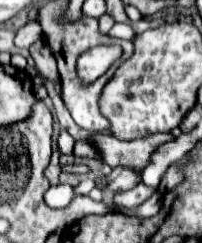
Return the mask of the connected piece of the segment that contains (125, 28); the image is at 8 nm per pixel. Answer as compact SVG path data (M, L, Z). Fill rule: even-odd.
M116 24L116 26L112 26L112 28L110 28L108 36L112 36L112 38L126 38L126 40L130 40L130 38L134 38L134 32L132 32L132 28L130 28L128 24Z

